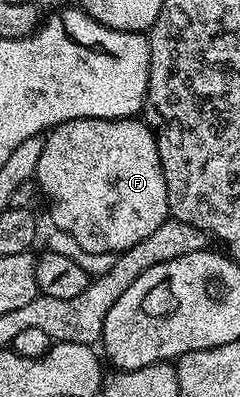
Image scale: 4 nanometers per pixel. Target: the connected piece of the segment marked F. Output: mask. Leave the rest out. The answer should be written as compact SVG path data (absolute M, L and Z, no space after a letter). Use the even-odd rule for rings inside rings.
M137 117L61 122L45 135L36 171L37 182L50 205L53 229L72 236L84 252L117 256L152 236L168 218L156 135Z

